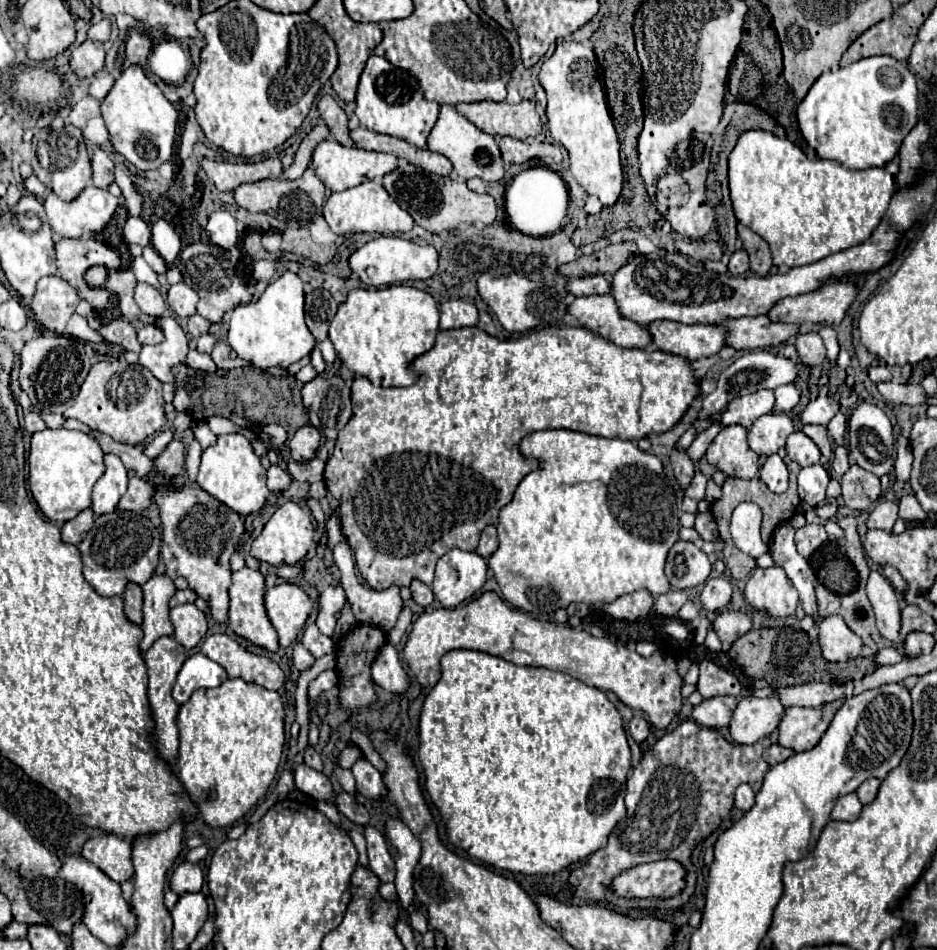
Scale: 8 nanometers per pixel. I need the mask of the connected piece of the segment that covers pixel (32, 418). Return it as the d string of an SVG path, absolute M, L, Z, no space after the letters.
M28 413L28 415L24 415L24 427L26 427L26 431L36 433L36 431L42 431L46 425L44 425L44 421L40 419L40 415Z

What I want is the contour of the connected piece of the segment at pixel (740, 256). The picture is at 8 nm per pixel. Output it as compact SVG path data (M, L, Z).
M736 251L736 253L730 257L728 271L730 271L732 275L742 275L742 273L748 271L748 255L746 255L746 251Z

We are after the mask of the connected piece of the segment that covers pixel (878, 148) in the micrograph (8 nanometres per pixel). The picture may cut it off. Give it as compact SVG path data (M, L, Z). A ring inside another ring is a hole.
M866 57L856 63L850 63L838 71L828 71L818 77L810 87L804 101L798 105L796 117L800 131L808 145L818 153L820 159L838 161L848 169L870 169L884 167L898 155L902 139L918 123L920 113L920 91L916 85L916 75L908 63L892 57Z

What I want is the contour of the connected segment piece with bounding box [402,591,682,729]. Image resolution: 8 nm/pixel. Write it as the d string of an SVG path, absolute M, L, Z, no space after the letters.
M486 591L474 601L454 609L422 613L408 633L402 655L416 679L424 687L434 687L440 679L440 659L452 649L484 651L516 665L546 667L568 673L586 685L614 691L622 703L644 711L648 721L658 729L666 729L682 705L682 679L678 677L676 661L670 655L658 651L646 659L610 637L598 638L568 625L534 619L529 613L506 605L506 601L502 601L494 591Z

